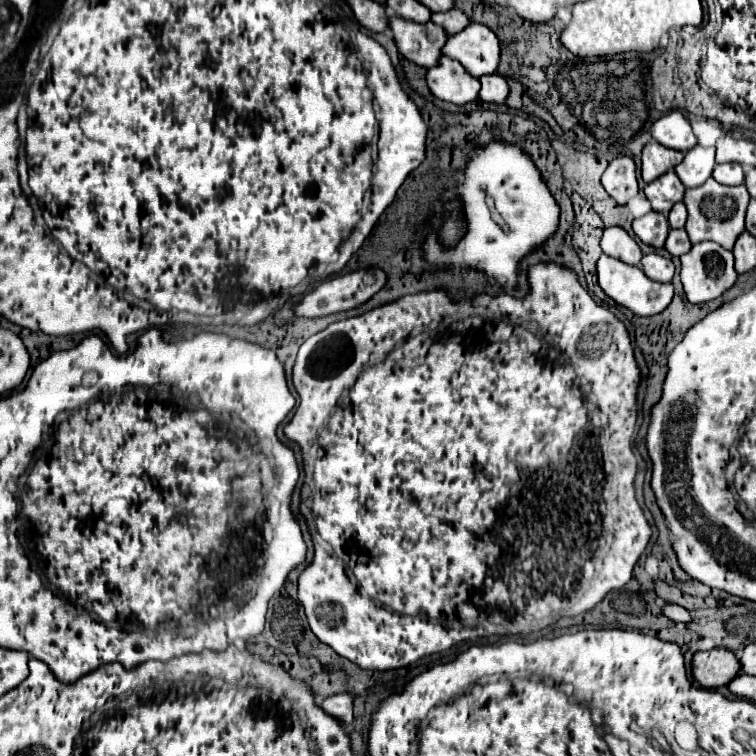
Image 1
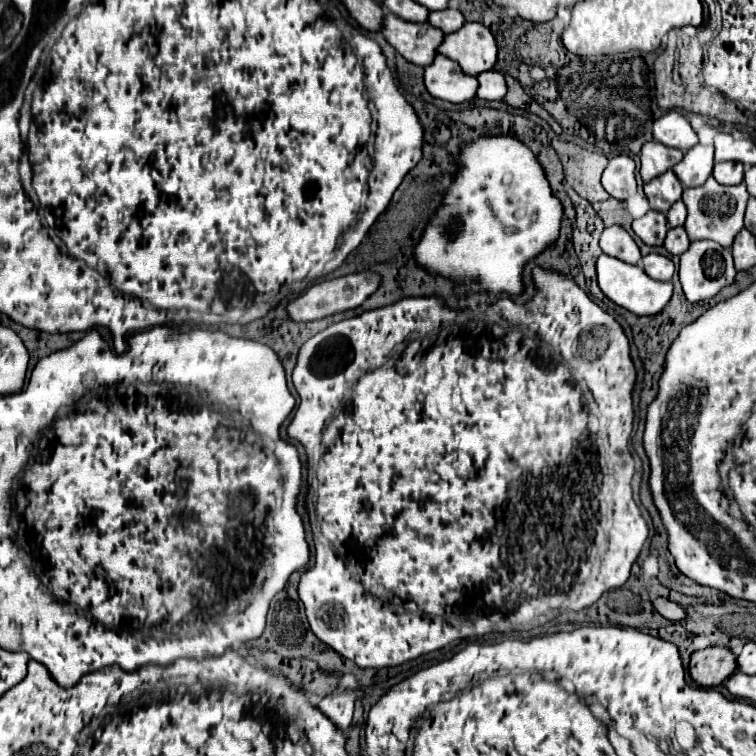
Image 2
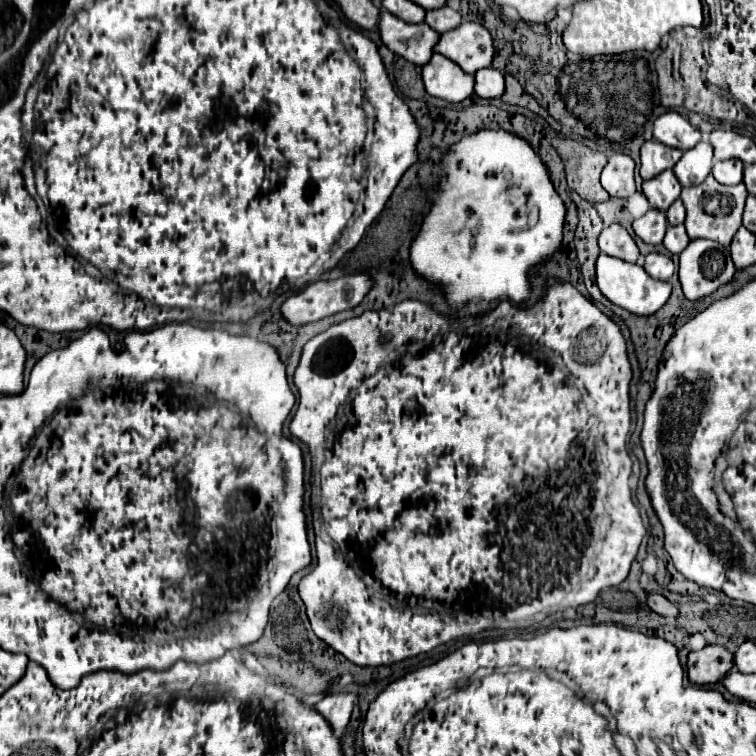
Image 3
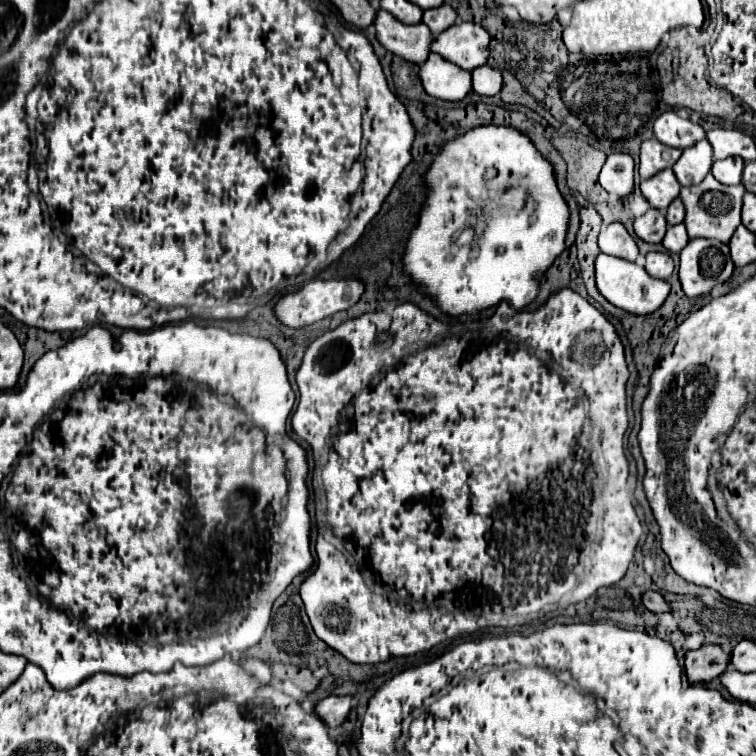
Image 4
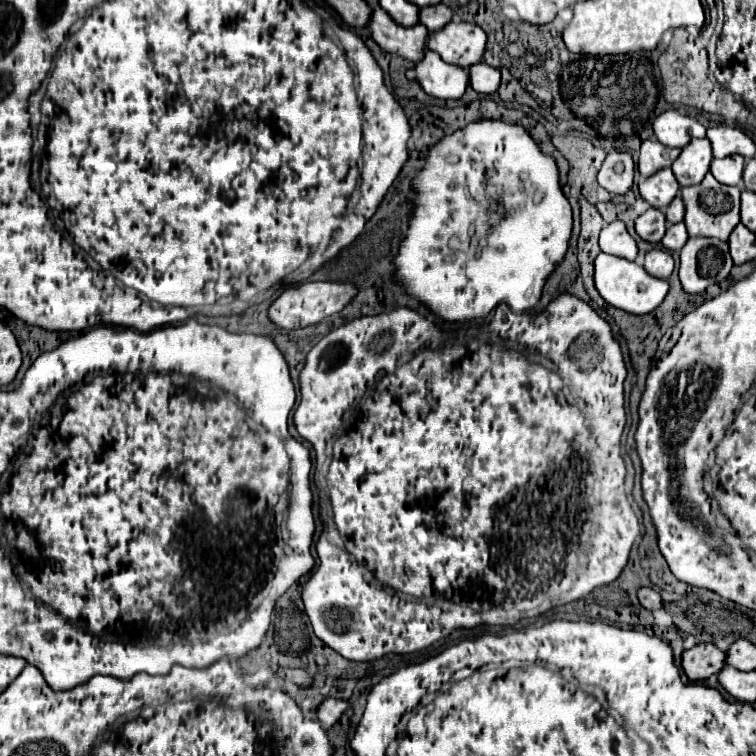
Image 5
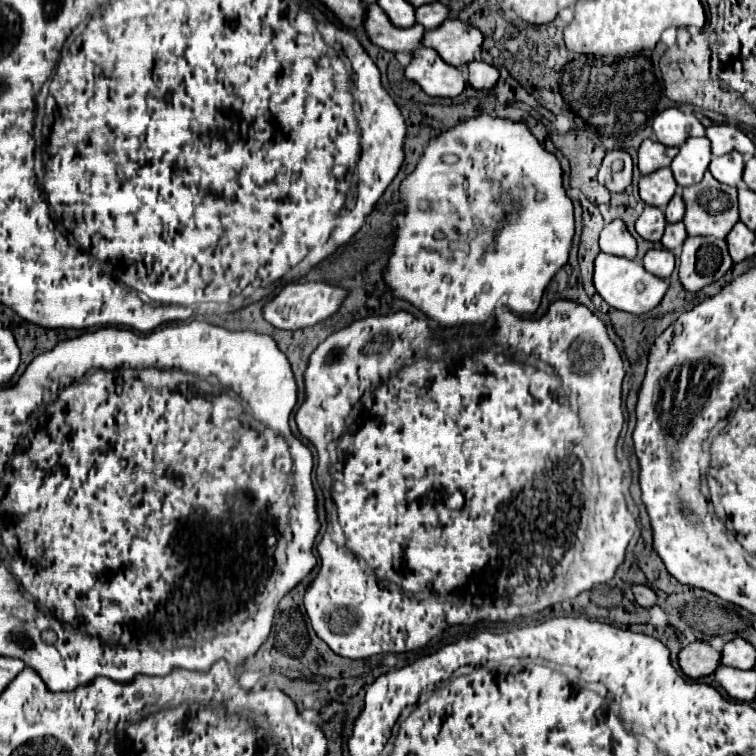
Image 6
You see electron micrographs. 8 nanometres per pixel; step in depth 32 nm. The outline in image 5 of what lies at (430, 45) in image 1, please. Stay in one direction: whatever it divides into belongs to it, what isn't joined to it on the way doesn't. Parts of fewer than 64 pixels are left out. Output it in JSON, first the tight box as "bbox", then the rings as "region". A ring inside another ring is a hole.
{"bbox":[368,6,428,62],"region":[[[374,6],[368,28],[370,28],[372,40],[386,52],[400,54],[412,62],[424,56],[428,30],[422,24],[416,24],[410,28],[398,26],[380,6]]]}

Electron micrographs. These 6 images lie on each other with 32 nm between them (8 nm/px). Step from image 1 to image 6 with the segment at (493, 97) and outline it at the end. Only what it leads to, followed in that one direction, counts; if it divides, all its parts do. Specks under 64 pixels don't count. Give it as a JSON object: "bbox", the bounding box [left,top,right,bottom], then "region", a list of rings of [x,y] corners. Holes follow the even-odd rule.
{"bbox":[466,60,498,90],"region":[[[472,60],[466,64],[468,84],[476,90],[490,90],[498,82],[498,70],[484,60]]]}

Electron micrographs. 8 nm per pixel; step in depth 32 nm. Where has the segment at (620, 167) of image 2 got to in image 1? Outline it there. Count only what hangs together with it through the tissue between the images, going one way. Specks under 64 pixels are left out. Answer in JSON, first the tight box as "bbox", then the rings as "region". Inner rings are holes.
{"bbox":[602,156,638,204],"region":[[[630,156],[614,158],[602,174],[602,186],[618,204],[626,204],[634,198],[638,194],[634,160]]]}

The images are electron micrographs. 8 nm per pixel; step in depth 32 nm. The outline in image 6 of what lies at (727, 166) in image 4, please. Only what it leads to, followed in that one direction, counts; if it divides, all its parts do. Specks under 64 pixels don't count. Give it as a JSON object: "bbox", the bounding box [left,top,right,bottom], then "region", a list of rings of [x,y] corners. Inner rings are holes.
{"bbox":[708,152,744,186],"region":[[[730,152],[720,158],[714,158],[708,166],[710,174],[728,186],[738,186],[742,182],[742,170],[744,170],[744,160],[740,152]]]}

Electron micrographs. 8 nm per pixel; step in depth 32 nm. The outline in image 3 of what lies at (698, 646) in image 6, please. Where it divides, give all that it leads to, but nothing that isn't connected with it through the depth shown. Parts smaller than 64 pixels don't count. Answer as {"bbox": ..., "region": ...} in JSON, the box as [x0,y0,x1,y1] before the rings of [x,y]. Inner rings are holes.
{"bbox":[688,646,734,684],"region":[[[704,646],[698,652],[688,654],[688,678],[694,684],[712,684],[724,678],[734,660],[732,654],[722,646]]]}

